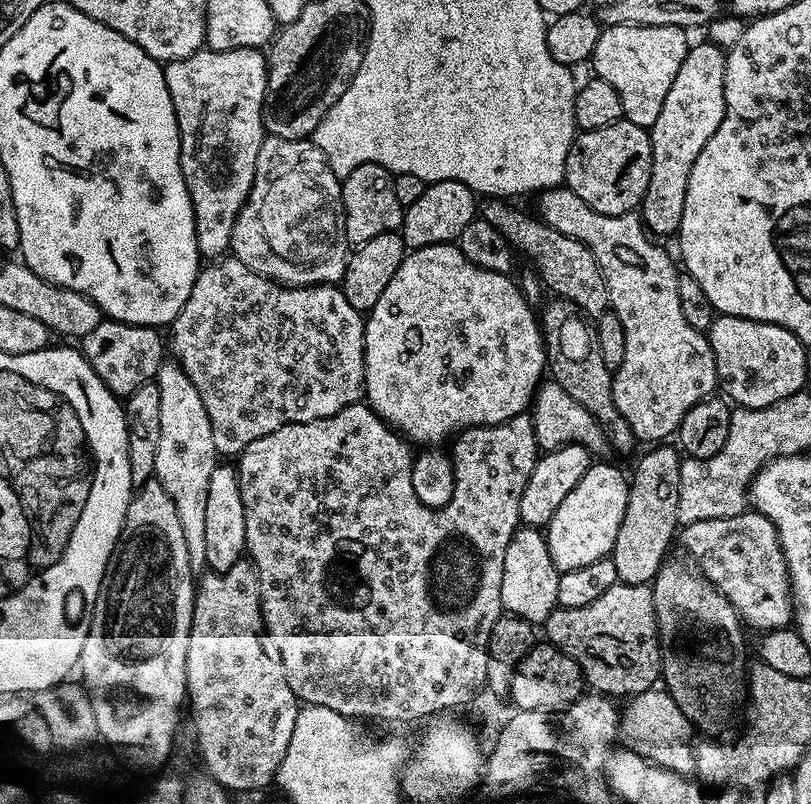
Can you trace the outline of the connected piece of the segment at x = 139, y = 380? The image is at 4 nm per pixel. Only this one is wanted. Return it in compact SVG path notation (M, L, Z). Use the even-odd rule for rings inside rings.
M104 318L79 341L78 347L108 389L118 398L126 398L138 386L153 383L158 370L166 363L166 340L160 335L154 328Z

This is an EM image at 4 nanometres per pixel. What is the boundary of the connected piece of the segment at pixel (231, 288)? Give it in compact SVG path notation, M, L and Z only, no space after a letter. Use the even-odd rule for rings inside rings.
M220 258L209 266L201 267L196 275L194 286L190 290L190 298L186 298L186 306L176 315L170 325L170 352L175 363L194 382L194 390L202 397L202 406L206 406L206 418L210 418L210 430L214 434L214 446L217 453L224 458L236 458L244 447L266 434L274 434L287 424L301 424L311 420L321 420L327 416L338 414L346 406L357 403L364 396L364 321L365 317L350 302L346 302L346 294L335 284L307 284L305 288L289 288L286 284L278 284L265 276L254 274L250 266L242 266L235 258Z

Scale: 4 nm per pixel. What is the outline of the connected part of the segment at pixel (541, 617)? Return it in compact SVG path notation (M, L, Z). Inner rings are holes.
M527 526L517 528L506 546L506 558L502 562L501 609L507 615L522 618L533 626L543 625L558 606L560 573L550 558L545 533L541 529Z

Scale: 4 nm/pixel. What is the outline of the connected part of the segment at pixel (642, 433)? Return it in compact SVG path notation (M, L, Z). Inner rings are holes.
M567 186L545 188L539 193L538 200L539 219L548 227L582 242L594 254L604 281L608 283L611 311L618 314L626 330L626 358L622 358L622 366L615 369L612 378L614 406L618 406L622 418L626 418L637 441L667 441L671 432L672 435L679 433L682 418L686 418L686 410L698 406L698 402L708 399L718 388L716 363L707 335L694 330L694 326L690 326L690 322L686 322L682 315L682 306L678 302L678 278L681 273L677 261L672 261L667 250L656 245L659 243L646 231L639 215L598 214L598 210L586 206L586 202L582 202L582 198L578 198L578 194L571 192Z

